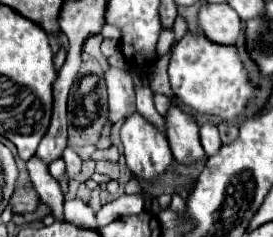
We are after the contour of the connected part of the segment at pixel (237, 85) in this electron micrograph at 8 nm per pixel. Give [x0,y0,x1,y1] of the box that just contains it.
[169,35,253,121]

